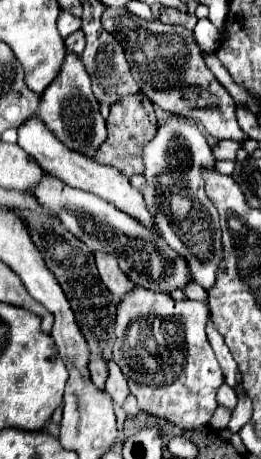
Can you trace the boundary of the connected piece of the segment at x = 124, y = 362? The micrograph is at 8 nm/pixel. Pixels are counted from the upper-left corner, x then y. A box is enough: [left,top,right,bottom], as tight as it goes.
[114,287,224,429]

